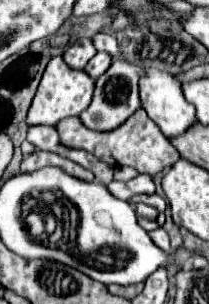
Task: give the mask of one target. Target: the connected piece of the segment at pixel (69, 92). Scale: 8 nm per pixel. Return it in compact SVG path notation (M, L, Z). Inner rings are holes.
M54 56L42 76L42 82L38 86L38 92L32 100L32 106L28 110L28 124L48 124L54 126L58 120L68 118L68 116L80 116L90 100L92 100L92 92L94 92L94 80L84 72L84 70L72 70L62 56Z

